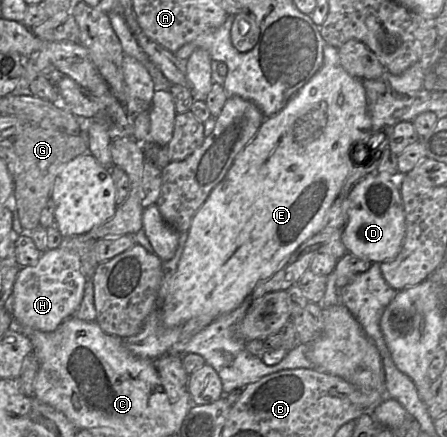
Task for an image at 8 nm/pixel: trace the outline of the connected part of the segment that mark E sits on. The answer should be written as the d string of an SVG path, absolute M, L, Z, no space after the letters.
M326 43L321 68L288 101L286 106L274 116L265 118L257 134L234 160L225 177L212 189L201 208L194 215L188 237L176 270L167 284L166 297L158 303L161 321L167 328L177 327L198 317L210 316L213 320L233 311L251 294L262 281L278 271L289 256L306 240L320 233L327 223L328 212L338 197L345 180L355 166L352 158L353 148L373 134L371 118L367 110L367 99L362 79L350 75L341 65L337 47Z

